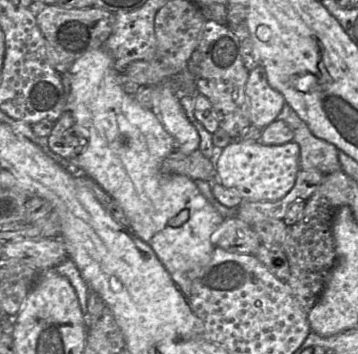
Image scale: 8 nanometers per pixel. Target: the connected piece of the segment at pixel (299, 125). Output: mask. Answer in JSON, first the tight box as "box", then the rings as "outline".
{"box":[277,107,342,174],"outline":[[[284,107],[277,118],[285,121],[293,129],[293,141],[300,146],[300,168],[317,169],[324,174],[342,170],[338,158],[339,149],[315,136],[292,108]]]}

